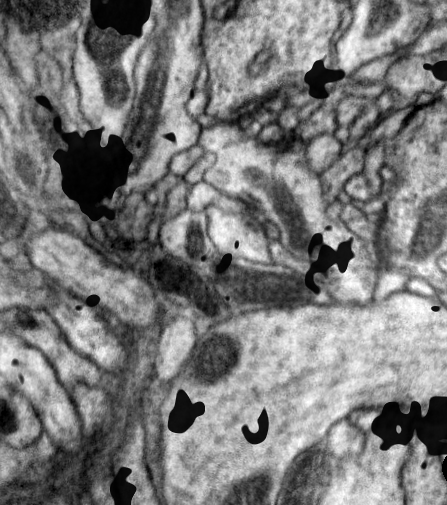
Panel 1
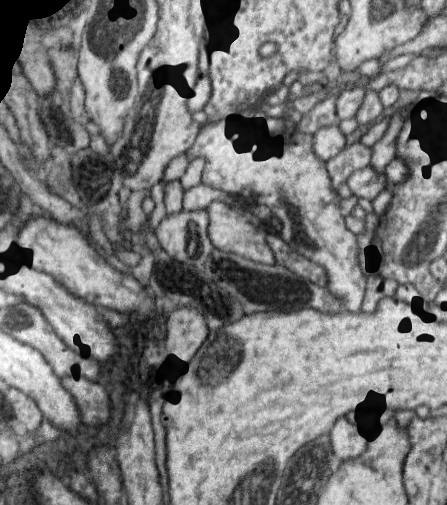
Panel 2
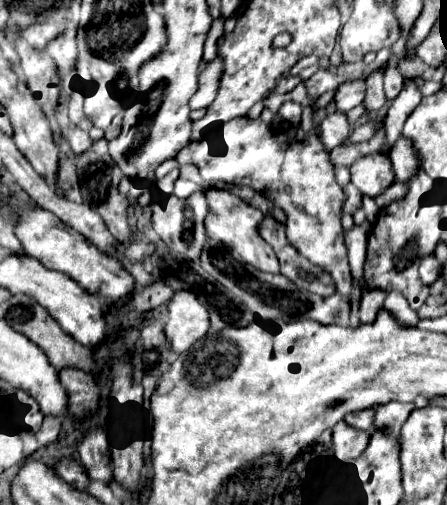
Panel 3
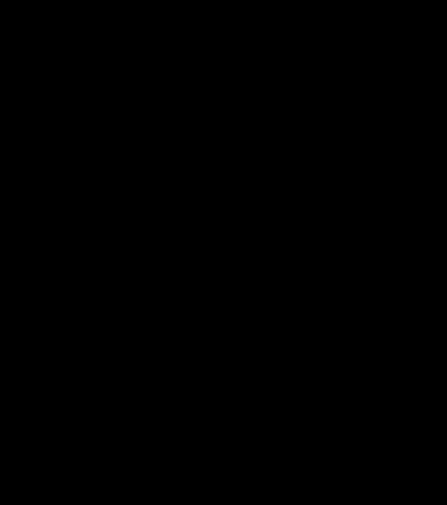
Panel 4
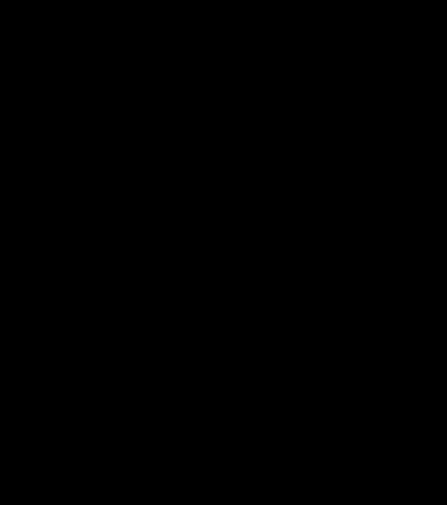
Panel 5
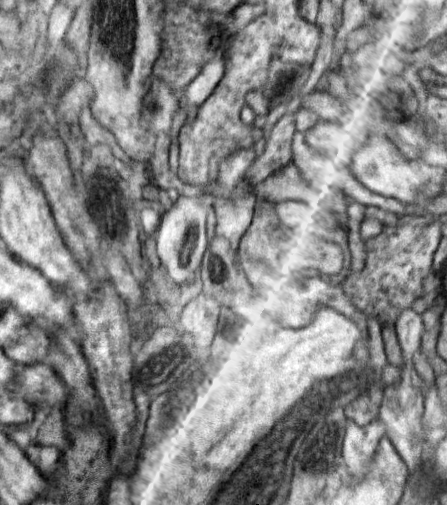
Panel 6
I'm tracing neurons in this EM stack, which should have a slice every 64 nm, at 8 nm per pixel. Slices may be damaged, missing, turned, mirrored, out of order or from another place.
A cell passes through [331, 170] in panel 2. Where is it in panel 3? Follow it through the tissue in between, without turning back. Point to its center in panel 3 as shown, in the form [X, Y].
[346, 155]

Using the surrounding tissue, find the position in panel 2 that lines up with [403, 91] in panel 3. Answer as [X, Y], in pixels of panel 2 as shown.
[402, 97]

